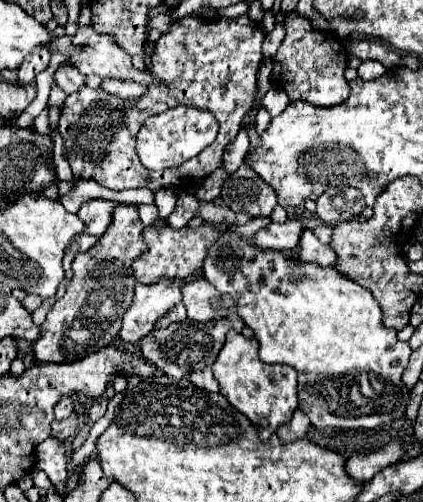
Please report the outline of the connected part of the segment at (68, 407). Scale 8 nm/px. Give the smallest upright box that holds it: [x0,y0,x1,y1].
[54,398,74,420]

